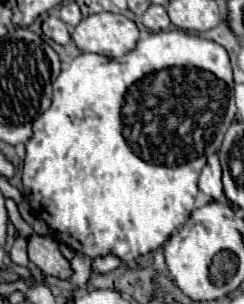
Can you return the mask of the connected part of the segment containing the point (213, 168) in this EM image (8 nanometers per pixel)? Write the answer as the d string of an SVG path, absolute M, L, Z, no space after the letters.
M211 155L207 159L207 165L203 167L201 171L201 177L199 177L199 189L213 197L213 199L219 199L223 195L223 185L221 185L221 165L219 165L219 159L217 155Z

